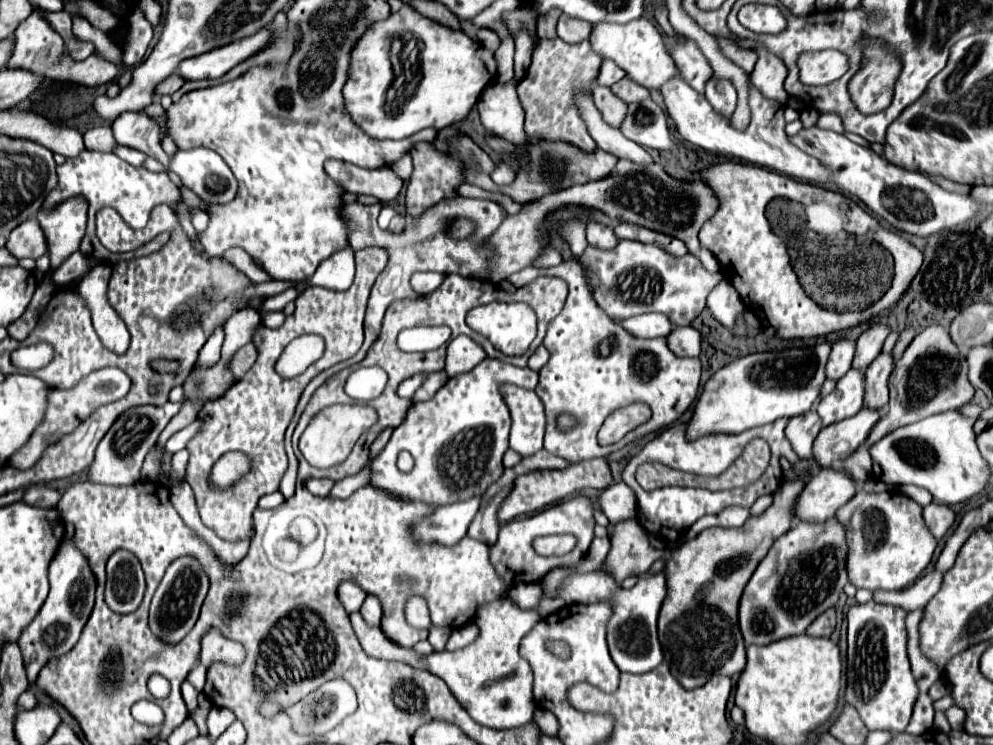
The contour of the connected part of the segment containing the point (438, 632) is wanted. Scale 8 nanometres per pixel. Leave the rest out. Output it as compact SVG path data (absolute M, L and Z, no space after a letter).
M429 627L429 643L435 647L435 651L443 651L447 645L447 639L451 635L449 627Z

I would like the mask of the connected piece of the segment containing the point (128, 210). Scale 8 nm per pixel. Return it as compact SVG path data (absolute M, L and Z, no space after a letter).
M83 151L77 157L77 161L67 159L63 165L59 165L57 167L57 187L49 193L49 197L45 197L43 207L53 207L53 205L61 203L63 199L75 197L75 195L83 195L89 203L89 221L87 221L87 233L81 241L81 253L85 257L95 257L105 265L115 265L121 259L131 259L131 253L127 253L127 255L111 253L99 243L99 237L95 233L97 209L113 207L121 213L121 217L133 229L141 229L141 227L145 227L147 217L155 205L167 203L173 211L177 211L177 205L183 203L179 187L173 185L173 181L169 179L167 173L153 173L153 171L147 171L143 167L137 169L137 167L131 167L129 163L121 161L115 153L99 153L99 151Z

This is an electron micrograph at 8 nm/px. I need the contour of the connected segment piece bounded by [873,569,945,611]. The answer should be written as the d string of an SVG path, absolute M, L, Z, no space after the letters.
M929 571L925 577L921 577L913 587L903 589L903 591L875 591L873 599L877 603L893 603L899 605L907 611L919 609L923 605L929 603L929 599L939 591L941 583L943 583L943 571Z

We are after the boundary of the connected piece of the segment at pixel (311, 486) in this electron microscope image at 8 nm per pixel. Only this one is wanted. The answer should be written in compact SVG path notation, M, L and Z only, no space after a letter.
M312 478L309 479L305 485L313 495L327 497L329 491L331 491L331 487L333 487L333 483L335 483L335 481L331 481L331 479L327 478Z

